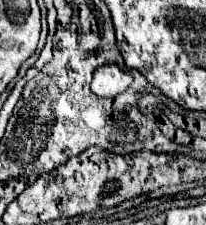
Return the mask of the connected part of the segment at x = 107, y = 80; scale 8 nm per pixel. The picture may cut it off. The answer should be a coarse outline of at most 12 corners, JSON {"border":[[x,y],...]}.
{"border":[[101,65],[93,73],[91,91],[115,97],[133,77],[119,65]]}

